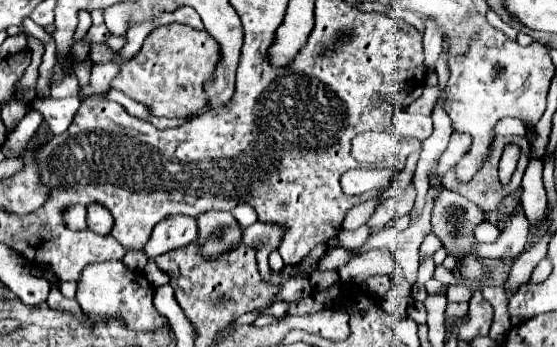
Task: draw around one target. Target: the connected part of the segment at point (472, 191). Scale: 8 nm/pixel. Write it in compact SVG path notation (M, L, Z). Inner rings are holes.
M496 137L492 141L492 149L482 166L478 169L478 173L466 181L466 183L458 183L456 179L456 171L454 167L448 169L448 173L444 175L442 183L446 189L452 191L464 191L464 195L468 199L474 199L486 213L498 211L500 204L504 201L506 195L515 192L521 185L522 177L528 164L528 139L526 137ZM516 141L520 145L521 154L518 165L510 183L506 186L500 185L498 169L499 161L503 149L495 150L495 147L504 147L506 143Z

